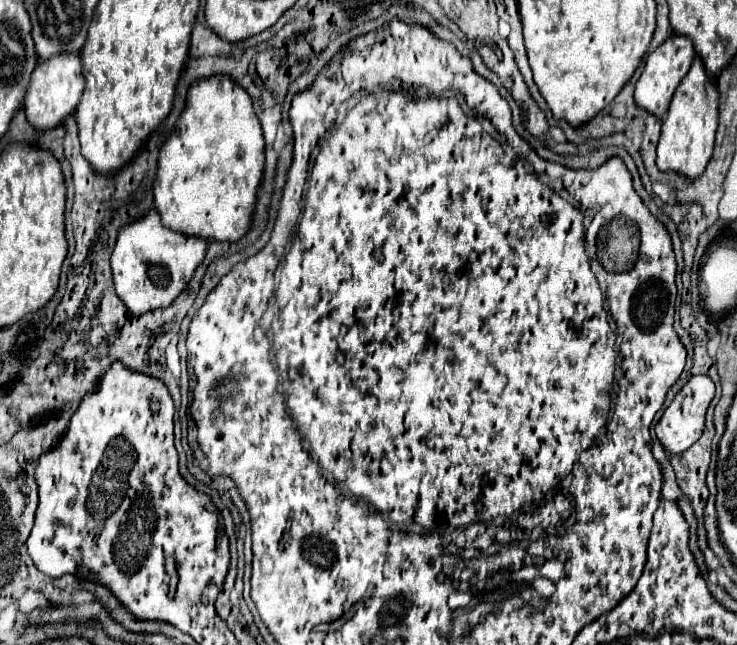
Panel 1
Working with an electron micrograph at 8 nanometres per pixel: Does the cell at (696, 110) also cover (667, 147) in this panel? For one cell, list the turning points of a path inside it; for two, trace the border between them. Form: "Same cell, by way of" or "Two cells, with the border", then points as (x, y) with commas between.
Same cell, by way of (670, 121)

